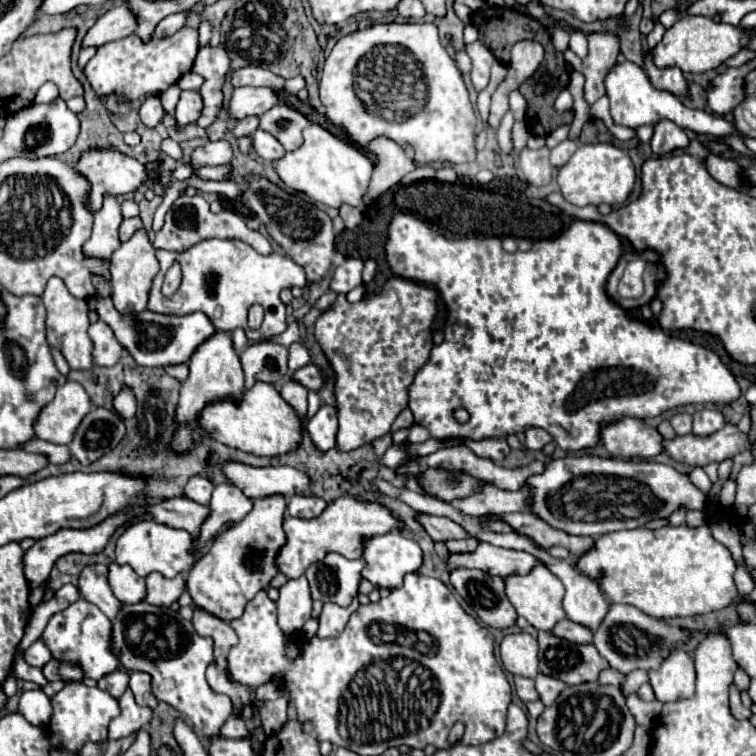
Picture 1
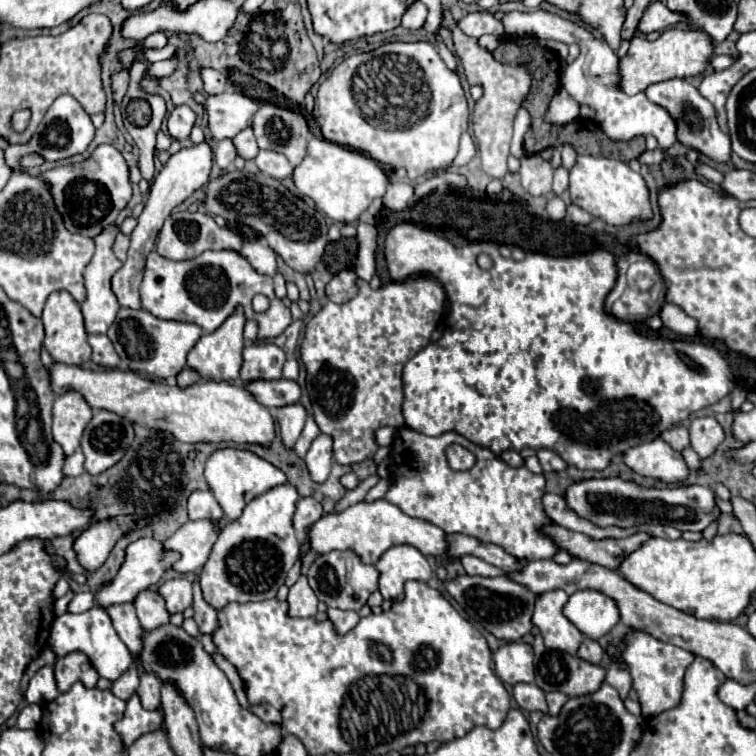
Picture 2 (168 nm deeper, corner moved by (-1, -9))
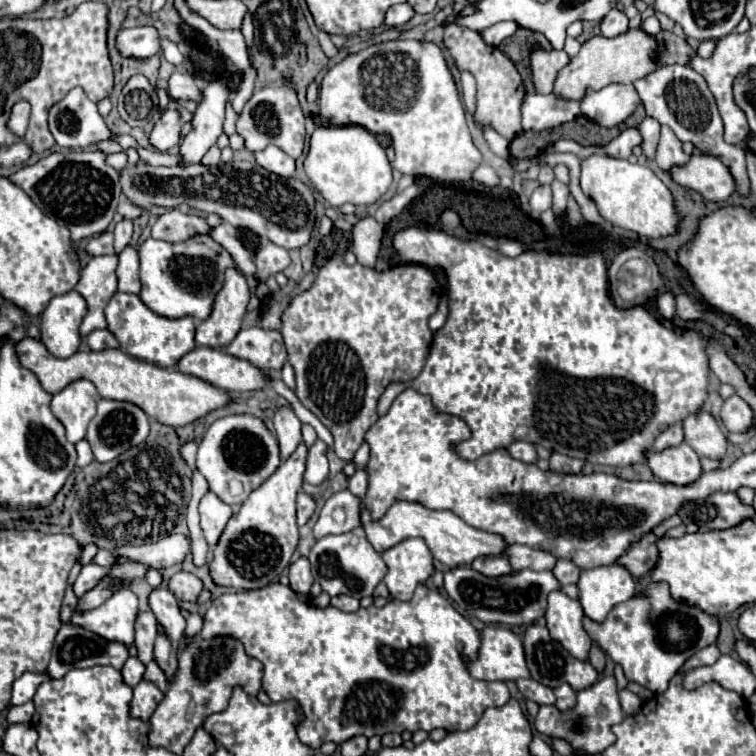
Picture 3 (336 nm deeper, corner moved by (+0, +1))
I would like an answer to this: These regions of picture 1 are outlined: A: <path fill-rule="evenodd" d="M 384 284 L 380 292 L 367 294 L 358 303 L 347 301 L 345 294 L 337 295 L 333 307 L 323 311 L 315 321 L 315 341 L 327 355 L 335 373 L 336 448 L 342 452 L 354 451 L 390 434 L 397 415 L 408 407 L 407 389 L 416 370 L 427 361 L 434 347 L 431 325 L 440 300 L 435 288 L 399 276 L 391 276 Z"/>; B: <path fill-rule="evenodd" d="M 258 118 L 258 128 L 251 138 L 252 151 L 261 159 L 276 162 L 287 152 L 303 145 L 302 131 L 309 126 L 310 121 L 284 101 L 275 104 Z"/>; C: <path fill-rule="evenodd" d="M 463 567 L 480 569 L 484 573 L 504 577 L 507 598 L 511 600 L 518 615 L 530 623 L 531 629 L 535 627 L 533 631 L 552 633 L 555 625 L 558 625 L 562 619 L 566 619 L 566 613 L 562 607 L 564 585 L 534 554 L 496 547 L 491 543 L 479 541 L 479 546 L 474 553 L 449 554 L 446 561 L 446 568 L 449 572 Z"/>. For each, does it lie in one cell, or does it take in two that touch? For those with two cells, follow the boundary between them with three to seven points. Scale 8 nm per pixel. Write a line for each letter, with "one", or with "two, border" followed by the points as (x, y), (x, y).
A: one
B: two, border (258, 128), (268, 132), (288, 151)
C: two, border (542, 563), (539, 563), (525, 575), (507, 575), (504, 577)

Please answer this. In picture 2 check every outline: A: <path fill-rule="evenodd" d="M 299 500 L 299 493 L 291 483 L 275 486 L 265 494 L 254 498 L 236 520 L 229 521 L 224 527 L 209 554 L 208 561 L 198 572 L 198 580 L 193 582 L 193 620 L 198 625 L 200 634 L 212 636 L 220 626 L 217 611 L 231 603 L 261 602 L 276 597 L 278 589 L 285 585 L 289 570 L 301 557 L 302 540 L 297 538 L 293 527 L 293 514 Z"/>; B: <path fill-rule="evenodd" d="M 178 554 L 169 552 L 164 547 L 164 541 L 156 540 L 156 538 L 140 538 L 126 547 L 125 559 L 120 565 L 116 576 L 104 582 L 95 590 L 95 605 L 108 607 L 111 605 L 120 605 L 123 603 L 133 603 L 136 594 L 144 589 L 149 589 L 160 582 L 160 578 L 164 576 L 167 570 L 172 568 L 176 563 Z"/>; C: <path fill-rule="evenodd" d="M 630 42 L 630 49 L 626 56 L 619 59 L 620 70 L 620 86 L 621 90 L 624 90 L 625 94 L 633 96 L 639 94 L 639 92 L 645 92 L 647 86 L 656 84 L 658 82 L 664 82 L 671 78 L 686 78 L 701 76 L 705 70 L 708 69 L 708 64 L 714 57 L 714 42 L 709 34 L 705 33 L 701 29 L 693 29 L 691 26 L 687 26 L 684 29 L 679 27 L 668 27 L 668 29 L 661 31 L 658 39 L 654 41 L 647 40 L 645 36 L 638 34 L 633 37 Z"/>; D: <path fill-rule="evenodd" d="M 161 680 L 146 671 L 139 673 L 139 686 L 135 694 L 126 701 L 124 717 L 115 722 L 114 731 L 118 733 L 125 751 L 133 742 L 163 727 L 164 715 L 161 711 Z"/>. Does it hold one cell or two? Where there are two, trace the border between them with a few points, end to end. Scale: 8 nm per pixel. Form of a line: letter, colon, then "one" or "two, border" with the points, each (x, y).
A: two, border (198, 580), (202, 597), (217, 610)
B: one
C: one
D: two, border (135, 692), (143, 707), (150, 710), (160, 709)

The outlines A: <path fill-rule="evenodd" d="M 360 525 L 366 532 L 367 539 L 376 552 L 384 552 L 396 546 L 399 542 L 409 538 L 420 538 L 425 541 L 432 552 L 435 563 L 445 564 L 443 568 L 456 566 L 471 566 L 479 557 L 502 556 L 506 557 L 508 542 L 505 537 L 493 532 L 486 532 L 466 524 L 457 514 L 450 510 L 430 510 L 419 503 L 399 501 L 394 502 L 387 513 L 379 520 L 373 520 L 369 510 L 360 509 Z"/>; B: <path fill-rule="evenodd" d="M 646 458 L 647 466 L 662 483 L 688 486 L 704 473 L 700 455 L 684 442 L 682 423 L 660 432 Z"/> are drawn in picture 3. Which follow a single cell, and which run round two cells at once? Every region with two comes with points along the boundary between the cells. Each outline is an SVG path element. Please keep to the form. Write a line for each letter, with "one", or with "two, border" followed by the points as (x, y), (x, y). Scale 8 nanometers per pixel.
A: one
B: two, border (683, 440), (677, 446), (666, 447), (660, 451), (652, 451)

